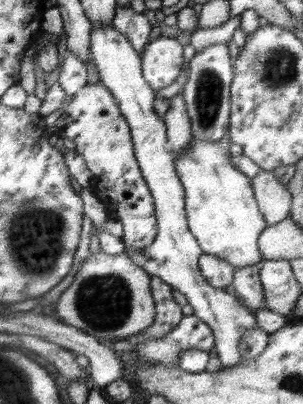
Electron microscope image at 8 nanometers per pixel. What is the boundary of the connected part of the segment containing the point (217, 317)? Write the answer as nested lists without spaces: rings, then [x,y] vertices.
[[[112,24],[96,26],[91,31],[90,40],[91,56],[100,82],[112,90],[121,113],[132,130],[137,162],[156,202],[157,238],[152,246],[140,250],[141,253],[132,253],[130,257],[134,257],[134,261],[138,261],[138,265],[142,265],[142,269],[148,271],[152,277],[156,276],[164,284],[171,285],[186,296],[194,315],[212,328],[214,349],[223,368],[234,368],[234,363],[243,358],[239,350],[241,337],[245,331],[257,328],[257,317],[234,295],[210,285],[201,275],[198,261],[204,253],[188,228],[184,188],[174,167],[175,155],[167,145],[164,120],[154,111],[156,91],[148,85],[141,72],[141,54]]]

